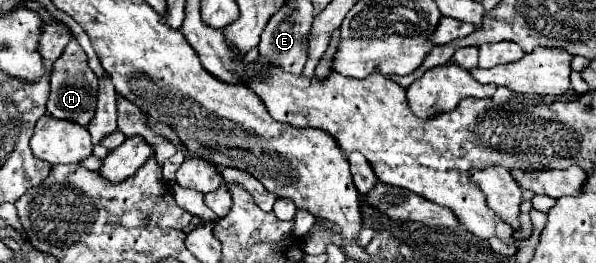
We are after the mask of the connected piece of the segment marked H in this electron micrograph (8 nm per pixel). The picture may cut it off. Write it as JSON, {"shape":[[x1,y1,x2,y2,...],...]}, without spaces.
{"shape":[[74,40,68,42,64,54,54,62,52,78,50,78,50,98,48,98,48,112,46,116,60,118,60,120,70,120,80,126,86,126,96,112,96,102,98,102,98,78,90,70,86,54,82,46]]}

